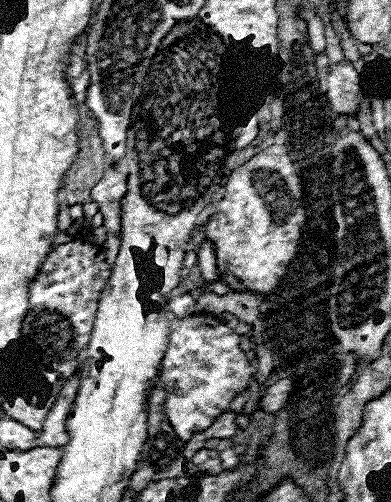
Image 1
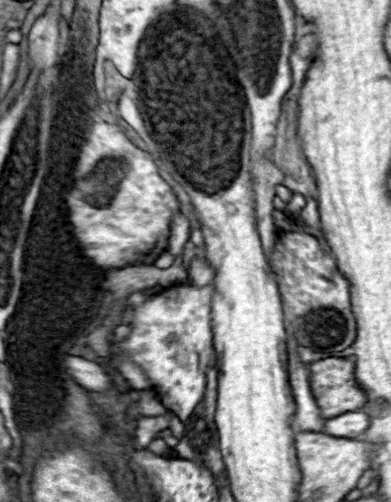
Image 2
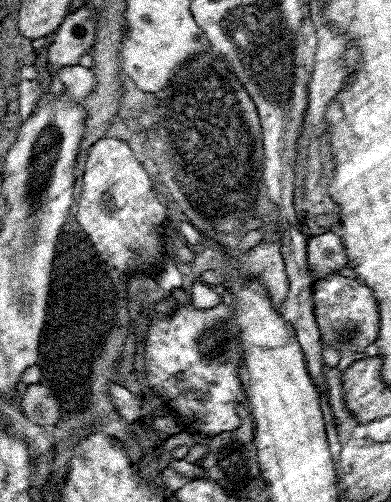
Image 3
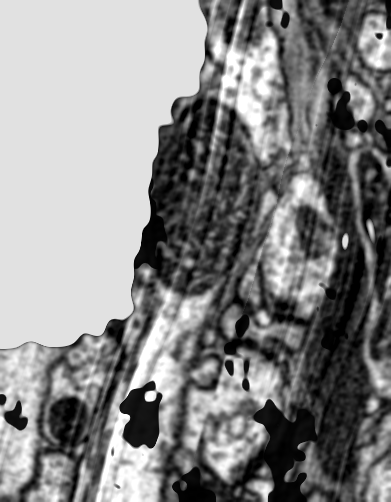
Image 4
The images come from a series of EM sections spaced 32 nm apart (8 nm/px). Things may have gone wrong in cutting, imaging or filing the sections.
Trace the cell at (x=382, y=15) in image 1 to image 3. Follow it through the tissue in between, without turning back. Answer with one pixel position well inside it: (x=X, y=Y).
(x=47, y=1)

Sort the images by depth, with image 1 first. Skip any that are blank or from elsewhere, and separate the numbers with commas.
1, 2, 4, 3

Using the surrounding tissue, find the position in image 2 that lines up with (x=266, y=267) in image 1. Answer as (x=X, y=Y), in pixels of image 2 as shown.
(x=110, y=247)

